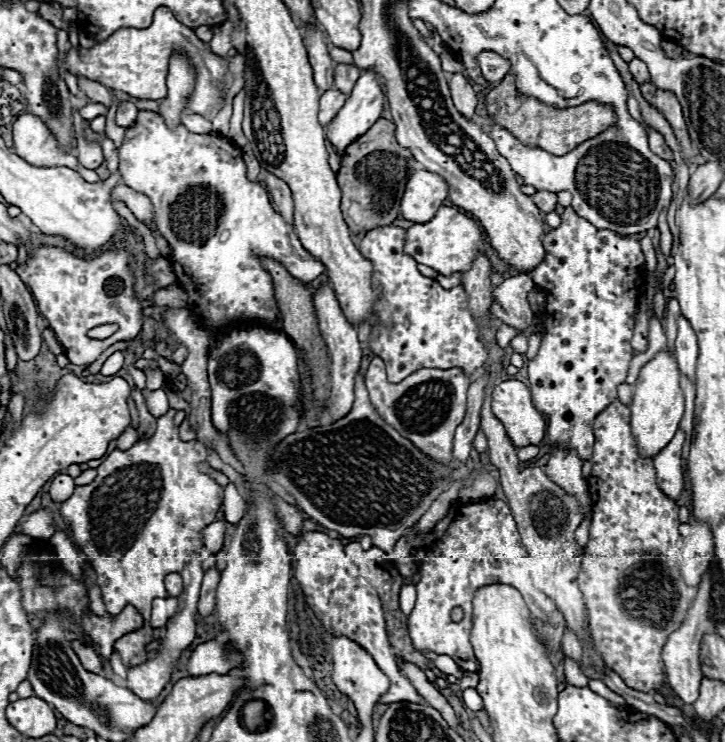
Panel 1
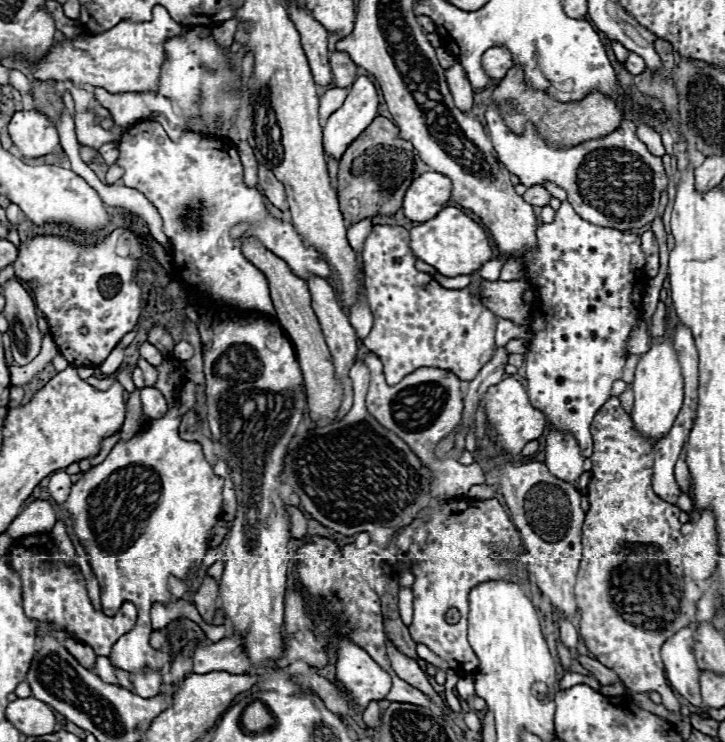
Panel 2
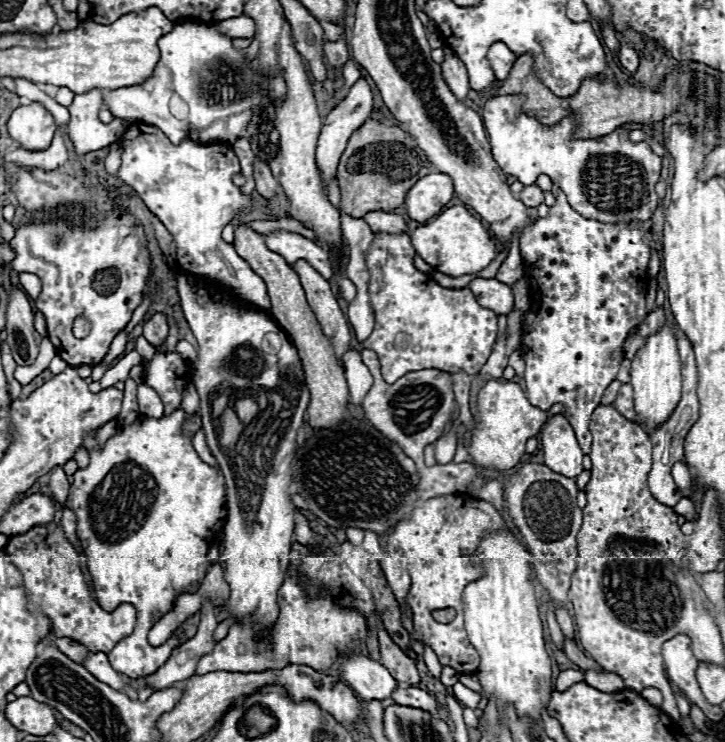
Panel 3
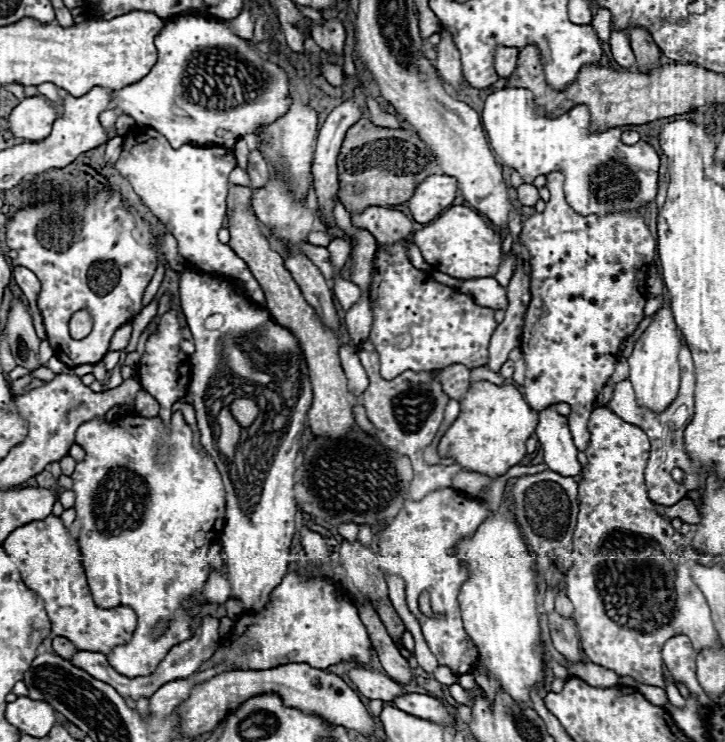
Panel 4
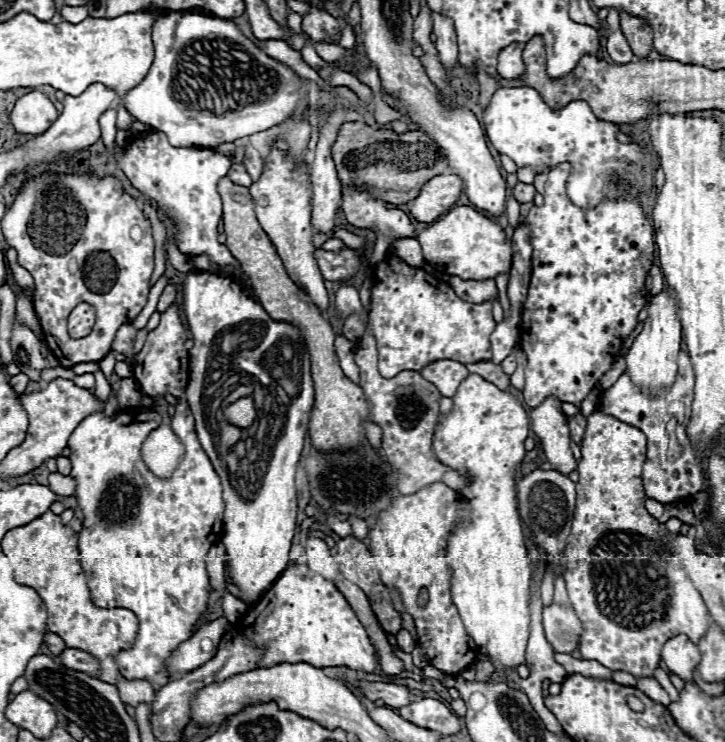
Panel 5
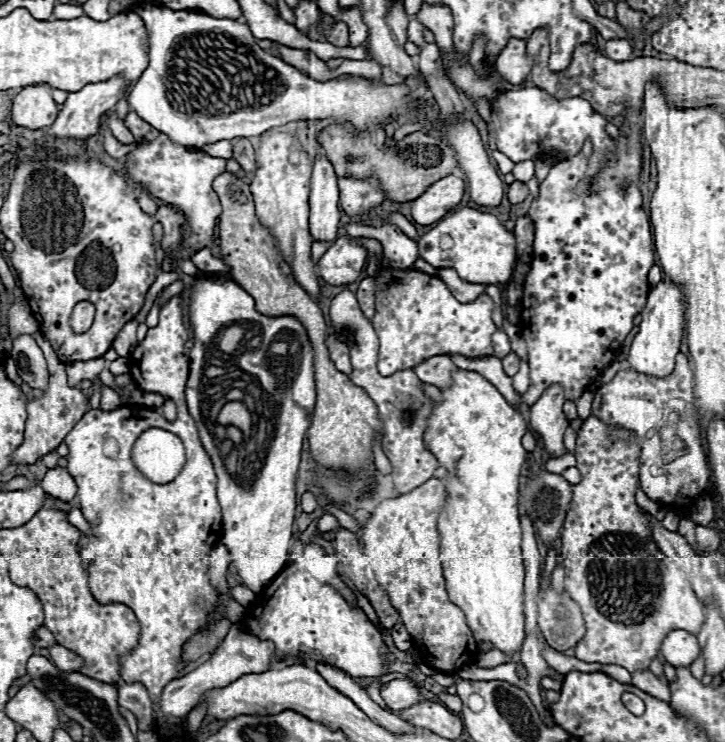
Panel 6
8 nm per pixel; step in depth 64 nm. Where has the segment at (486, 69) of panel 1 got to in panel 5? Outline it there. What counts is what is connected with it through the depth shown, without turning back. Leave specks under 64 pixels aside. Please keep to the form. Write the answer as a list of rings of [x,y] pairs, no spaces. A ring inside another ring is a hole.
[[[510,44],[506,46],[500,56],[498,56],[498,74],[506,80],[518,80],[524,70],[526,70],[526,64],[522,62],[522,50],[524,50],[524,44]]]

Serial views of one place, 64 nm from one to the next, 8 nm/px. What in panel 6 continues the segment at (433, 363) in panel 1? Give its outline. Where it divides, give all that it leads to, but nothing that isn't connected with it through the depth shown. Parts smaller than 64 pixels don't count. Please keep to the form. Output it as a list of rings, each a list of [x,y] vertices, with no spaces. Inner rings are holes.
[[[382,270],[376,280],[378,280],[376,314],[372,318],[372,326],[380,338],[378,370],[382,376],[390,376],[400,368],[414,368],[422,360],[430,356],[440,356],[440,354],[448,354],[448,356],[462,354],[466,358],[494,354],[490,338],[496,332],[496,326],[492,322],[494,302],[490,296],[482,294],[474,302],[458,302],[440,278],[418,272],[418,270],[392,270],[392,272]]]

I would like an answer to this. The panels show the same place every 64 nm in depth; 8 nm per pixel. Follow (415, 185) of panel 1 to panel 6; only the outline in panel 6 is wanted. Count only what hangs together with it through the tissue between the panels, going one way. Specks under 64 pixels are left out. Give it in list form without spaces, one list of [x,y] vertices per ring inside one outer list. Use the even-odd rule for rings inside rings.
[[[450,174],[434,182],[422,196],[412,200],[412,218],[418,224],[432,224],[444,218],[464,196],[464,180]]]

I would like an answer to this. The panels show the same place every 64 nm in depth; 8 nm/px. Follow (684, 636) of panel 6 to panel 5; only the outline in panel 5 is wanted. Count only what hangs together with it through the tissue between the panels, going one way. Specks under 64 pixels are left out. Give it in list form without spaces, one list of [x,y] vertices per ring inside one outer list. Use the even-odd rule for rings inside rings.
[[[686,634],[672,636],[662,648],[662,660],[670,672],[680,678],[692,680],[692,670],[700,662],[700,650],[694,642],[688,640]]]

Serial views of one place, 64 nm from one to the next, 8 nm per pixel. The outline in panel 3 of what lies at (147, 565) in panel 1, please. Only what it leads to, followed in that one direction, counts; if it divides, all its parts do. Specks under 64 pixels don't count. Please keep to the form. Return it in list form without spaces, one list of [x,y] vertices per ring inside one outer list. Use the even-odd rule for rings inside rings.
[[[138,418],[132,426],[120,428],[102,448],[96,436],[88,434],[84,438],[84,448],[90,448],[90,464],[74,472],[74,482],[70,486],[70,508],[78,516],[78,538],[94,584],[96,602],[108,612],[126,602],[134,604],[138,610],[138,628],[108,652],[114,670],[130,678],[156,672],[170,652],[180,646],[180,636],[170,636],[162,646],[150,646],[148,630],[154,626],[156,612],[170,612],[180,594],[186,594],[204,580],[206,570],[210,568],[210,564],[204,564],[210,550],[208,546],[214,542],[216,532],[224,526],[226,518],[224,476],[214,466],[200,460],[192,446],[192,438],[182,432],[182,424],[184,420]]]

